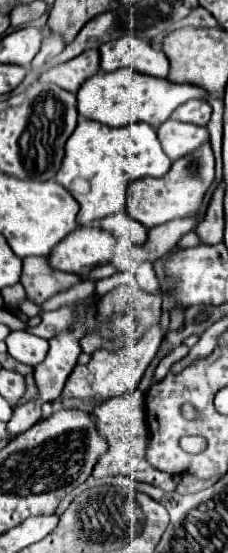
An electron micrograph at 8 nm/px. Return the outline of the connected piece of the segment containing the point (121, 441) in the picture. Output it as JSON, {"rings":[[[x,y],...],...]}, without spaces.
{"rings":[[[136,389],[124,397],[108,399],[100,407],[96,407],[92,411],[92,415],[96,419],[98,429],[102,429],[102,435],[108,439],[108,445],[110,445],[108,451],[98,459],[98,465],[94,467],[92,477],[102,479],[102,477],[112,477],[112,475],[126,475],[126,477],[134,477],[138,481],[150,483],[154,487],[160,487],[162,491],[176,489],[176,483],[180,481],[180,477],[154,469],[142,457],[142,449],[144,449],[146,437],[148,437],[148,427],[146,427],[146,415],[144,415],[144,393],[140,389]]]}

